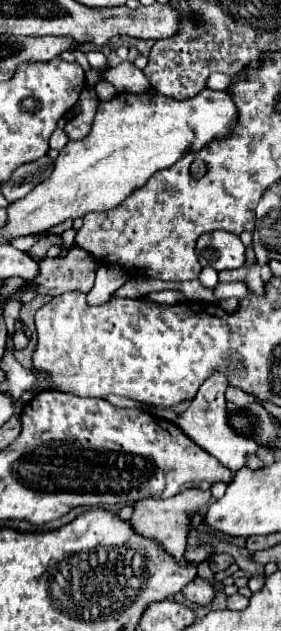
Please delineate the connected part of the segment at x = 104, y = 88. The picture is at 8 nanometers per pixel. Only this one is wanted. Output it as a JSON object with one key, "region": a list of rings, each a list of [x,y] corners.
{"region":[[[100,80],[100,82],[96,84],[96,94],[98,94],[98,100],[100,100],[100,102],[106,102],[106,100],[112,100],[112,98],[114,98],[116,90],[114,90],[114,86],[112,86],[110,82]]]}

